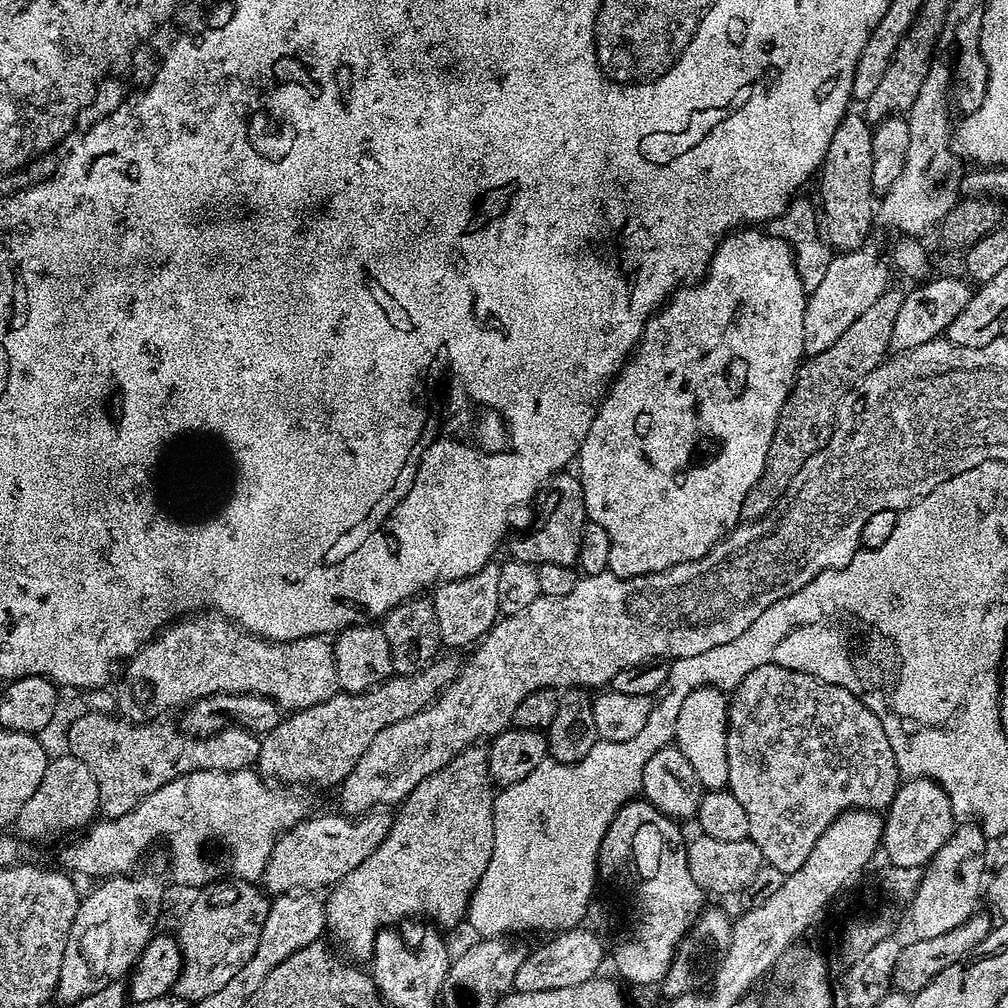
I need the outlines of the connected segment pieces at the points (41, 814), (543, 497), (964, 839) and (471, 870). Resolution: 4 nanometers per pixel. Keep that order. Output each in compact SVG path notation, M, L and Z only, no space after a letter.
M69 754L48 761L48 769L42 774L42 782L38 782L38 790L34 790L26 806L22 806L14 828L24 842L56 840L67 832L79 833L87 829L97 819L99 806L98 782L94 782L94 774L90 774L86 762L78 762L78 758Z
M565 470L549 478L538 496L540 513L536 521L521 534L517 540L509 539L506 548L509 548L511 559L521 560L527 564L557 564L558 566L573 567L578 558L578 546L582 542L582 530L586 523L584 511L584 495L580 485L579 475Z
M964 822L961 826L953 827L950 838L942 846L942 850L938 850L938 854L934 854L934 858L924 865L921 881L918 882L917 892L912 896L906 904L906 924L912 927L912 936L918 940L926 940L930 938L939 938L942 934L950 934L950 930L954 930L958 926L962 926L962 922L966 922L969 918L976 915L978 905L982 900L982 889L986 884L986 875L984 876L984 868L980 865L980 855L984 852L984 843L986 837L979 827L972 822Z
M473 746L462 750L442 770L430 774L402 801L395 813L386 838L346 878L333 884L324 900L324 913L328 915L327 931L336 939L335 947L352 962L371 961L376 935L385 928L423 918L441 929L455 924L463 925L468 915L468 904L476 892L486 866L494 854L494 785L488 773L488 750Z

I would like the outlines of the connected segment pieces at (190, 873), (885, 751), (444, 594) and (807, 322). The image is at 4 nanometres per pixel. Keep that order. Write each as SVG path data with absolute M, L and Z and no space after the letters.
M243 768L233 772L191 772L182 778L174 778L166 782L166 786L154 790L154 794L138 802L138 806L134 806L130 814L124 814L116 820L97 819L83 835L76 838L81 838L81 840L76 840L61 850L59 867L77 877L122 876L131 873L135 869L132 867L143 858L144 851L151 844L156 844L161 840L168 847L168 860L172 863L173 882L181 884L184 888L200 888L203 884L210 883L220 872L219 866L216 865L215 854L208 849L217 844L228 855L224 864L237 876L237 881L256 882L263 877L266 862L277 840L296 824L309 819L308 804L296 792L299 791L289 790L284 786L273 786L260 775L259 771L252 768Z
M777 664L758 666L742 678L742 682L731 693L728 702L728 733L726 734L726 758L728 759L728 786L727 791L738 798L742 810L746 810L746 818L750 821L748 839L762 850L764 863L774 866L782 873L790 873L798 870L818 838L836 818L853 808L865 810L886 810L896 797L896 789L902 783L902 777L898 766L894 762L894 750L890 750L890 742L886 742L886 734L878 722L878 718L871 712L861 700L854 694L837 684L821 684L819 680L812 679L804 672L795 672L789 668L783 668Z
M493 562L482 566L474 574L461 580L447 580L431 593L434 614L438 618L438 634L441 645L447 648L464 648L483 640L484 635L501 619L498 606L498 570L500 564Z
M868 250L858 252L841 252L833 255L830 266L826 270L826 275L822 277L819 286L814 286L812 292L807 293L808 305L802 318L802 342L804 351L808 356L817 356L826 350L826 346L834 346L838 338L846 331L865 310L872 305L882 294L889 291L888 272L868 253Z

